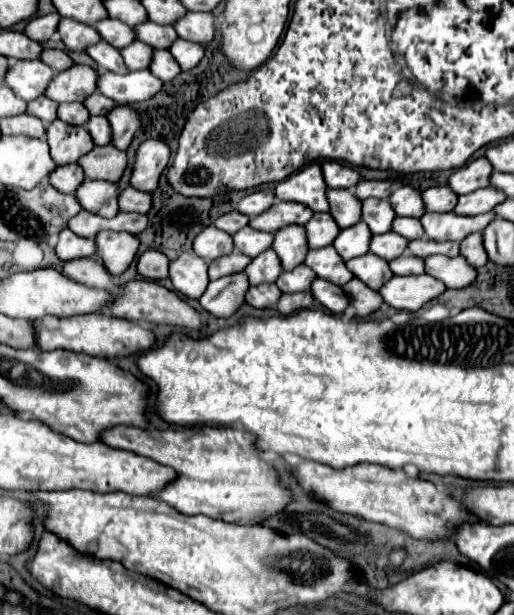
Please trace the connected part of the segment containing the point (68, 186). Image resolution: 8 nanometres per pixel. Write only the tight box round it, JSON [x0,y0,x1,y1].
[50,163,84,193]

